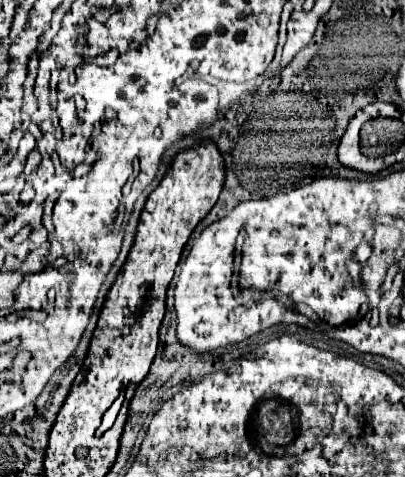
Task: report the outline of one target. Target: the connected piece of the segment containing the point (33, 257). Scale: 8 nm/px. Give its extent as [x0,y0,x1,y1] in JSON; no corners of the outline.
[23,241,49,275]

